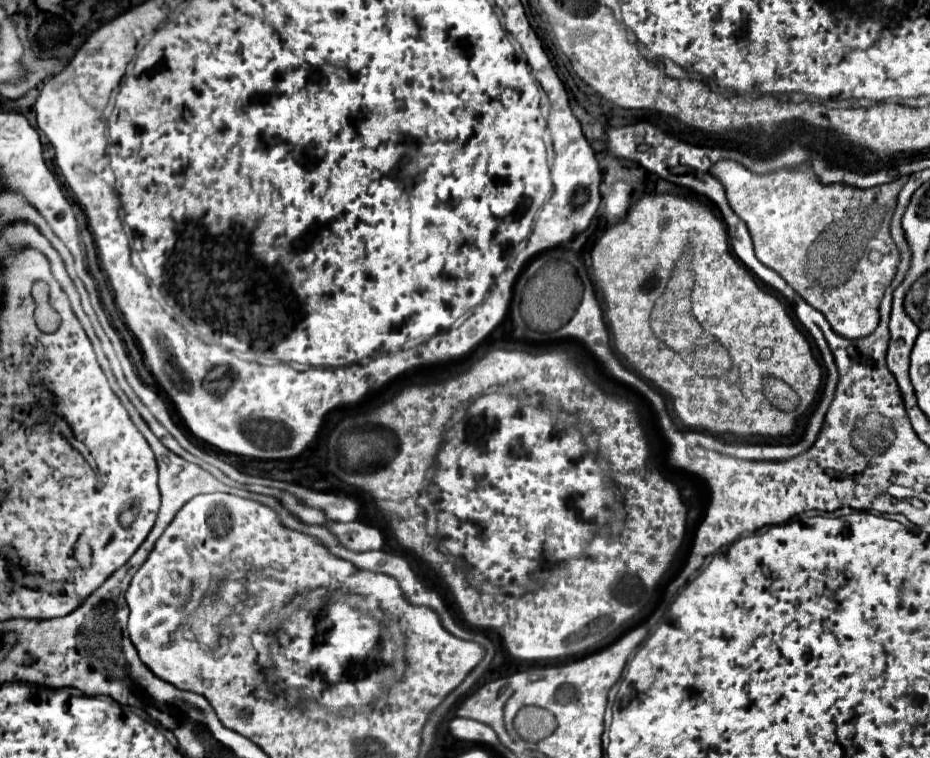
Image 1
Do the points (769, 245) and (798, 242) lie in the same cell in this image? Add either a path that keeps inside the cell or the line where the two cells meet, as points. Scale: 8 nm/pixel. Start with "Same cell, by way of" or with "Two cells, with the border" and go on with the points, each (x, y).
Same cell, by way of (784, 234)

